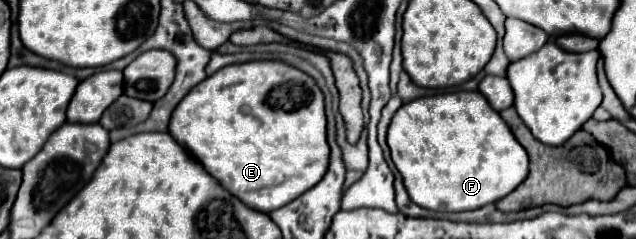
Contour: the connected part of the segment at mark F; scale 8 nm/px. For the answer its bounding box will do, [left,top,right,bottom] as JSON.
[388,92,528,212]

